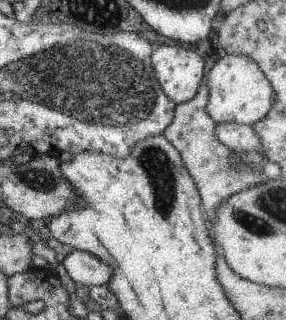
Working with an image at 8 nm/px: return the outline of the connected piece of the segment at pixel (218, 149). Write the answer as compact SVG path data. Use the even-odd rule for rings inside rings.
M201 84L195 95L186 102L181 102L174 107L174 116L171 123L163 130L162 136L171 144L181 158L181 162L187 170L187 174L193 180L200 197L202 212L207 221L212 220L214 209L221 205L222 199L229 197L231 193L245 189L246 187L260 184L265 181L261 171L250 166L239 166L233 151L233 163L237 170L231 167L231 150L218 141L214 132L214 123L206 112L208 100L207 86Z

